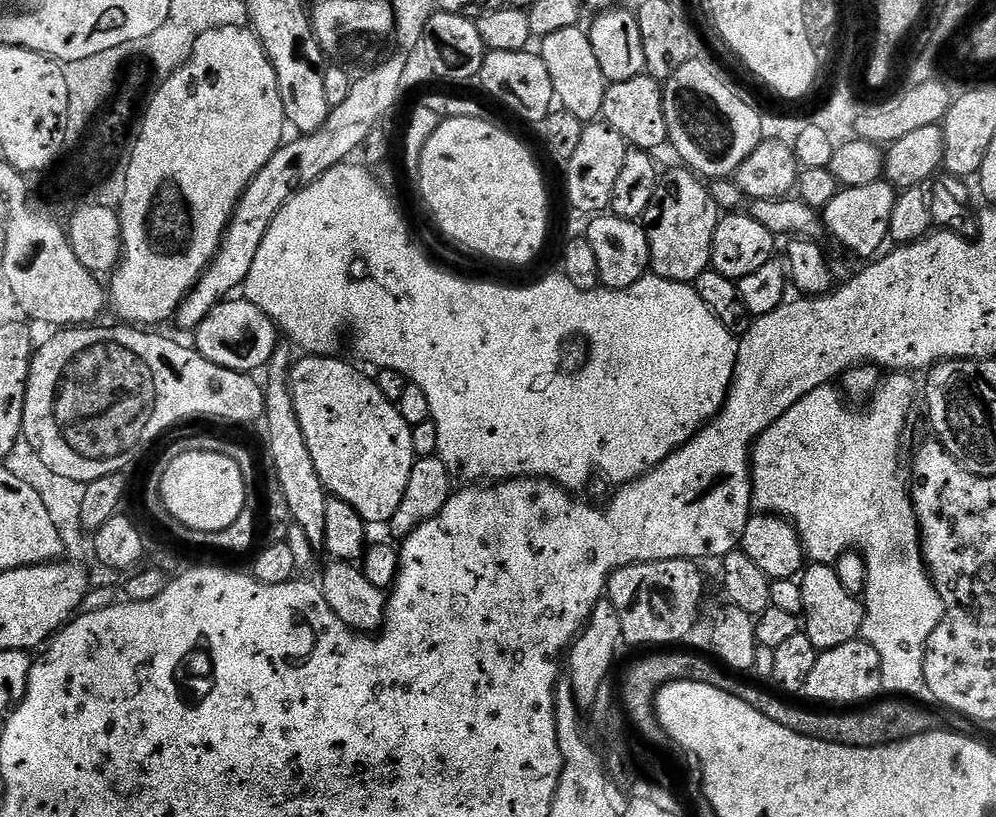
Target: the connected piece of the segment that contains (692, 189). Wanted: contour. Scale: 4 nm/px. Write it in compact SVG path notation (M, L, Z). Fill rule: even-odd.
M679 167L661 175L642 223L650 242L651 271L667 280L692 284L702 273L709 271L714 230L722 213L714 202L711 187L687 167Z

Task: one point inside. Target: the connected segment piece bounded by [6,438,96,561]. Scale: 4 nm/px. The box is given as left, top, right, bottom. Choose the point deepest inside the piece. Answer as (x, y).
(63, 499)

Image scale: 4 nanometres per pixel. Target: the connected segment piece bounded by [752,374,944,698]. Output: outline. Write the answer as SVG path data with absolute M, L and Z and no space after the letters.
M892 374L888 381L886 379L879 385L876 391L871 395L867 401L866 406L861 412L852 412L853 405L846 399L845 393L841 391L839 387L833 386L832 384L824 384L818 390L810 390L810 394L806 394L806 398L802 398L798 405L798 410L787 412L782 418L778 418L778 422L774 422L774 426L770 426L761 436L757 436L756 443L752 445L752 507L757 513L760 514L771 514L774 516L783 516L785 520L789 521L796 527L797 534L800 535L800 542L804 545L805 557L811 563L814 564L830 564L835 565L835 562L844 552L859 552L864 557L866 564L868 565L868 581L865 584L865 590L862 595L862 603L864 605L864 627L862 629L862 638L870 646L874 646L874 650L878 650L878 658L882 658L882 689L885 693L895 694L900 698L916 698L919 692L925 691L924 687L924 655L926 654L926 642L930 642L930 634L934 634L934 630L938 626L940 619L944 617L944 603L942 598L938 594L938 590L934 586L931 576L928 574L928 566L924 563L924 554L922 551L922 545L920 542L920 523L916 521L916 512L912 508L912 498L910 495L910 476L907 471L904 472L900 469L900 463L905 463L906 452L904 456L904 431L908 428L908 419L912 416L912 407L918 404L918 384L915 384L913 377L908 374Z

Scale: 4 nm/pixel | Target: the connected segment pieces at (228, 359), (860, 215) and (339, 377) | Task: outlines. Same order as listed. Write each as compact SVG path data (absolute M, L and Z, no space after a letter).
M228 298L216 304L194 330L194 346L200 356L215 365L249 374L265 369L280 346L280 331L272 319L257 304L243 298Z
M883 178L870 186L841 188L822 209L822 219L827 235L829 237L832 235L846 251L853 252L856 256L875 257L885 247L883 244L889 243L888 227L890 218L894 214L897 195L897 189Z
M311 354L303 357L305 360L297 359L292 365L292 397L294 398L294 410L298 414L298 422L302 426L302 434L306 438L306 446L310 446L310 458L314 458L314 470L318 470L318 478L322 478L325 488L335 499L346 502L358 512L365 524L387 525L394 518L394 510L398 510L399 504L402 503L402 494L406 494L406 482L410 482L410 470L416 463L418 457L414 450L412 441L412 427L402 418L402 414L397 410L395 404L391 404L378 390L375 379L371 375L363 376L358 369L352 364L347 364L344 360L336 360L335 355L331 356L314 356Z

